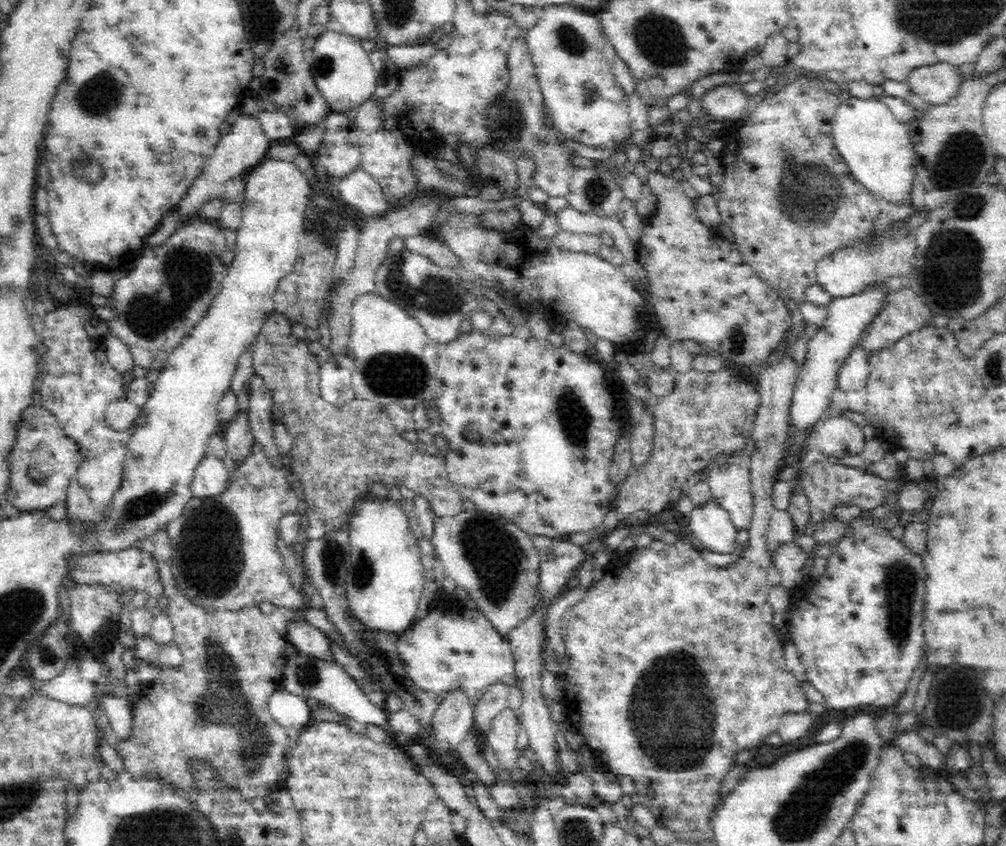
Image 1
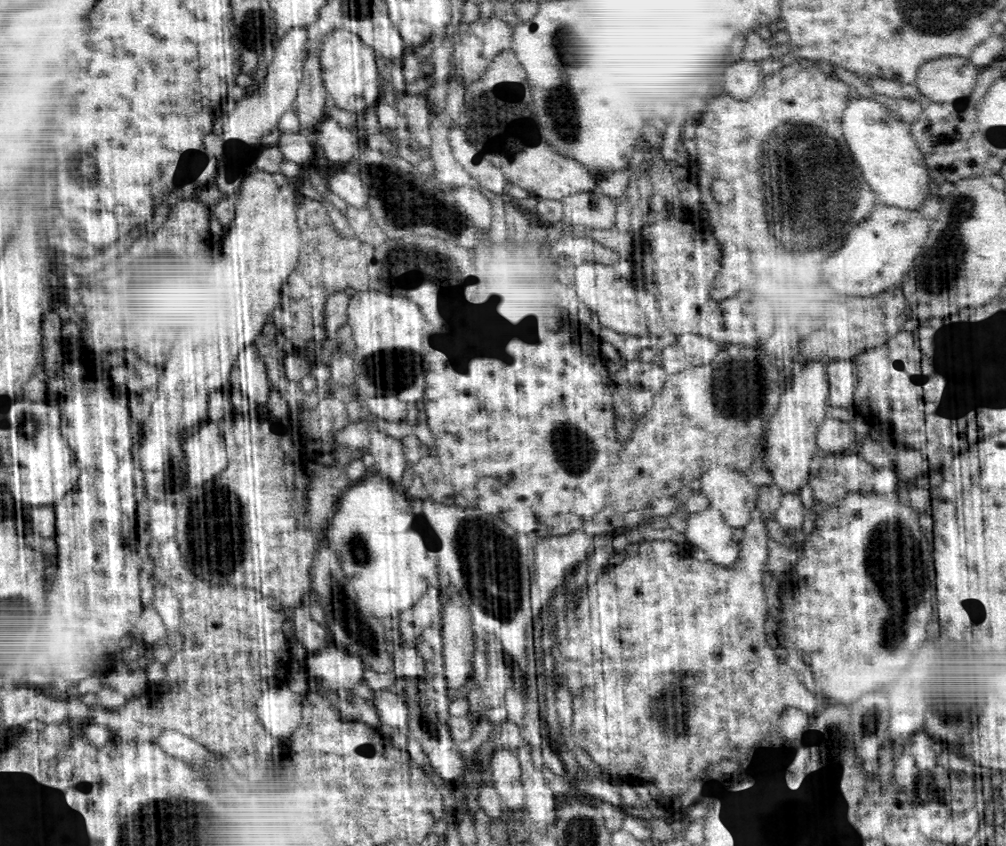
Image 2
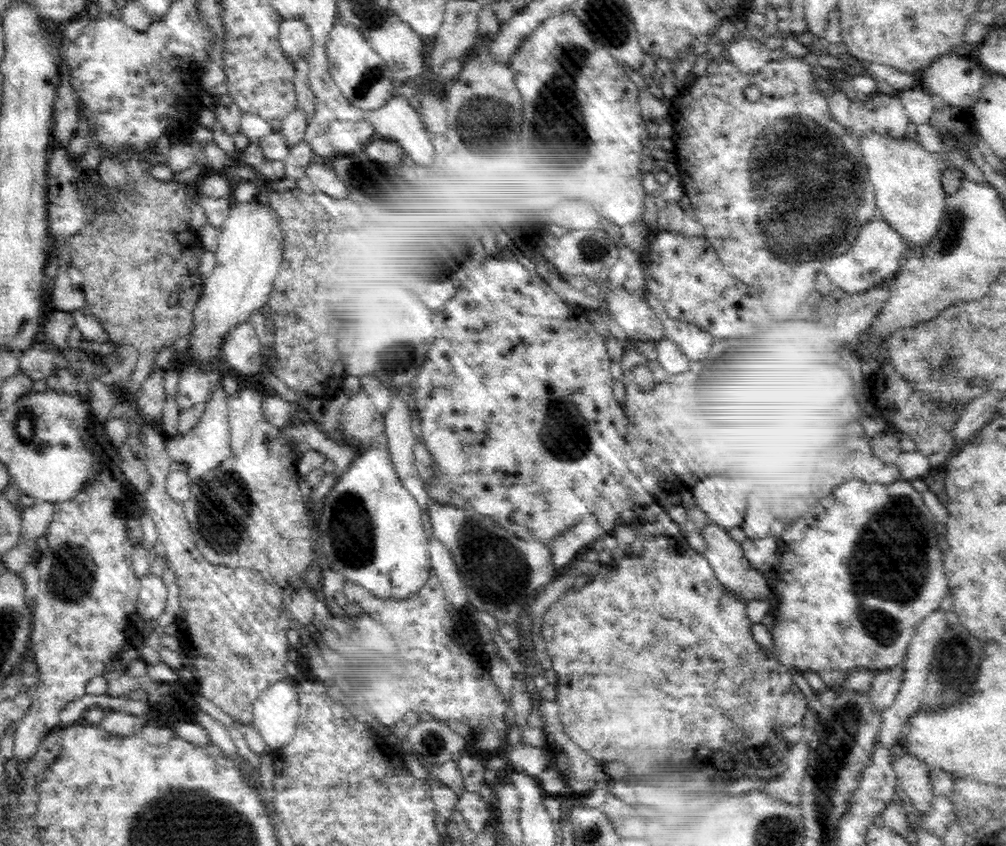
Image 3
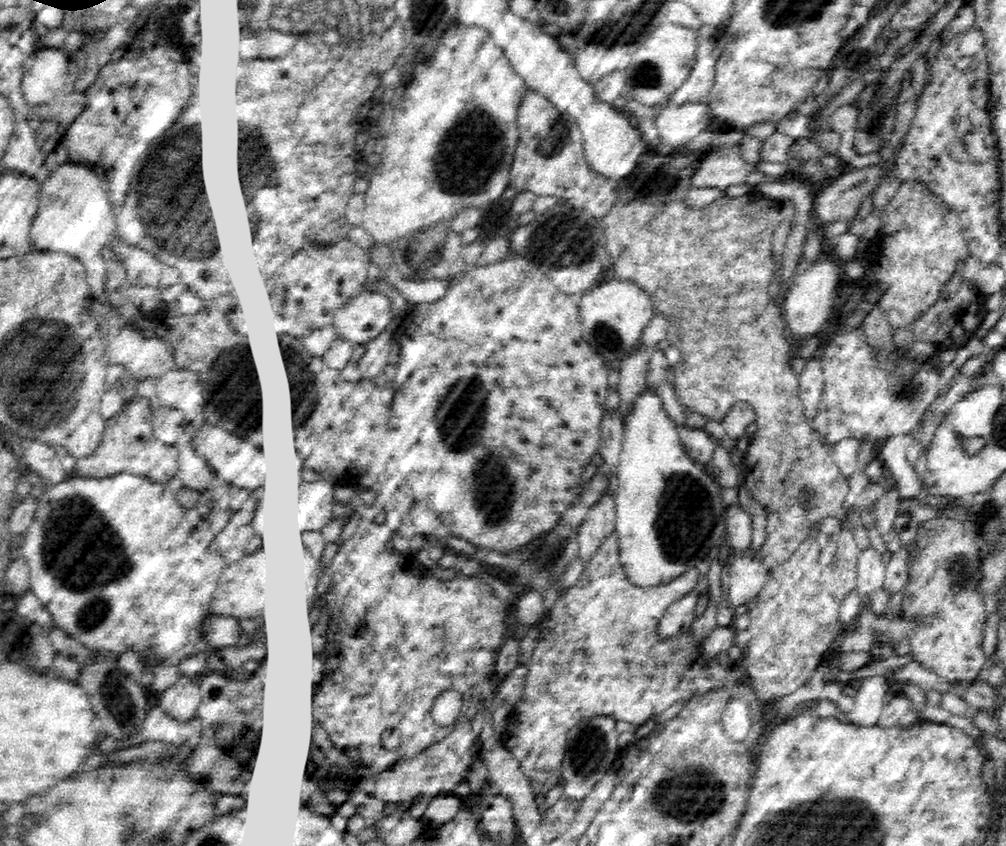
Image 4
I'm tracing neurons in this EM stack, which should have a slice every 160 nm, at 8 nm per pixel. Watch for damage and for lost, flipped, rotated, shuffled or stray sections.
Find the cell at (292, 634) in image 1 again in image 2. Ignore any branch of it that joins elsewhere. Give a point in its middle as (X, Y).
(308, 632)

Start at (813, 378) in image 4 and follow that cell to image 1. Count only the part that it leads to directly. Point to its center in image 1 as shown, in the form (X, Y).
(210, 481)

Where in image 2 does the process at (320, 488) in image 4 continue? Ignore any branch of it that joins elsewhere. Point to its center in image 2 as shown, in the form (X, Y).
(728, 489)

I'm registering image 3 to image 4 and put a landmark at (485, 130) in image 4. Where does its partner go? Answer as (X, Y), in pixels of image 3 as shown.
(540, 131)

